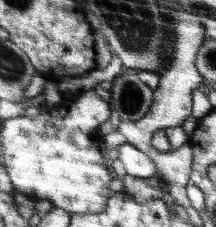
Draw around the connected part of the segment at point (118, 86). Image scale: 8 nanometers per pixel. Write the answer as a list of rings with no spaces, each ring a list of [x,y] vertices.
[[[124,69],[110,89],[110,105],[123,122],[142,119],[153,102],[153,89],[142,83],[137,73],[138,70]]]

